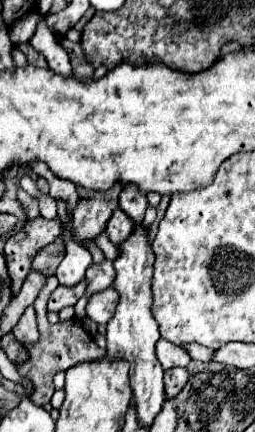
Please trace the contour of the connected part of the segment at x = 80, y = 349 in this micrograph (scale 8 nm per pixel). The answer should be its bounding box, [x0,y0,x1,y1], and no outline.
[17,275,105,407]

